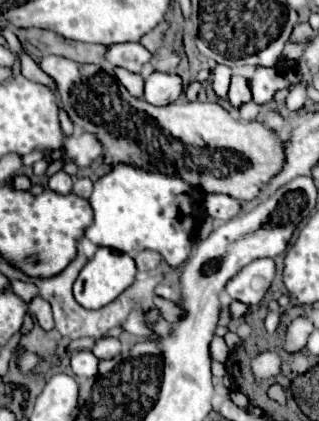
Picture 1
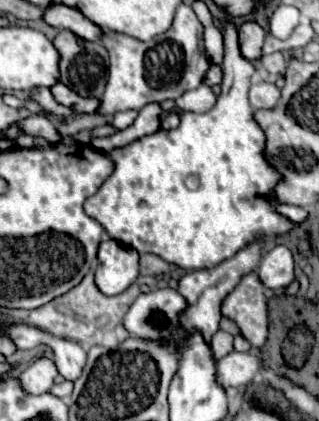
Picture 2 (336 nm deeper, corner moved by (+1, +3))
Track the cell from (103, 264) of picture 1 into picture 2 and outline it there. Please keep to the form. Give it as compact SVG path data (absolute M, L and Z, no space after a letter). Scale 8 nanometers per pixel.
M108 239L98 249L100 267L96 269L96 287L104 295L120 295L138 277L136 249Z

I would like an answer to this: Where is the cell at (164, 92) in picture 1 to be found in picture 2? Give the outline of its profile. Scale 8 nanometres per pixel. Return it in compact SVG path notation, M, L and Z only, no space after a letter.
M148 103L146 107L140 109L136 121L126 127L124 131L116 131L116 135L112 137L104 137L104 139L92 139L92 147L98 151L112 151L116 147L124 147L140 137L152 135L160 129L160 115L162 115L162 107L158 103Z

